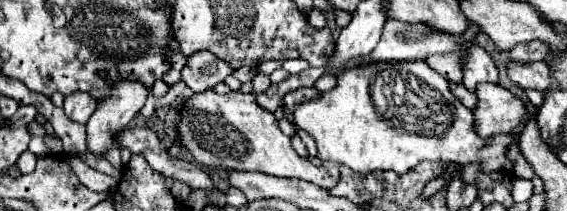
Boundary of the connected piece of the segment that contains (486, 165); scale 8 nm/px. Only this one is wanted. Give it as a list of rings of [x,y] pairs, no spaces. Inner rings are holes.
[[[382,61],[378,65],[372,67],[354,67],[354,69],[346,69],[338,73],[338,85],[332,91],[326,91],[320,95],[320,99],[316,101],[304,101],[294,109],[294,123],[298,129],[304,129],[306,133],[310,133],[318,145],[318,157],[322,161],[334,161],[338,165],[346,165],[362,175],[368,175],[372,171],[394,171],[394,173],[408,173],[410,169],[414,169],[418,163],[422,161],[444,161],[444,163],[458,163],[458,165],[466,165],[466,163],[482,163],[482,169],[486,169],[488,173],[492,169],[508,169],[508,173],[512,173],[512,163],[506,159],[506,147],[512,143],[514,135],[496,135],[492,139],[482,139],[474,131],[474,115],[470,109],[466,109],[452,93],[450,89],[450,81],[446,77],[442,77],[440,73],[436,73],[426,61]]]

